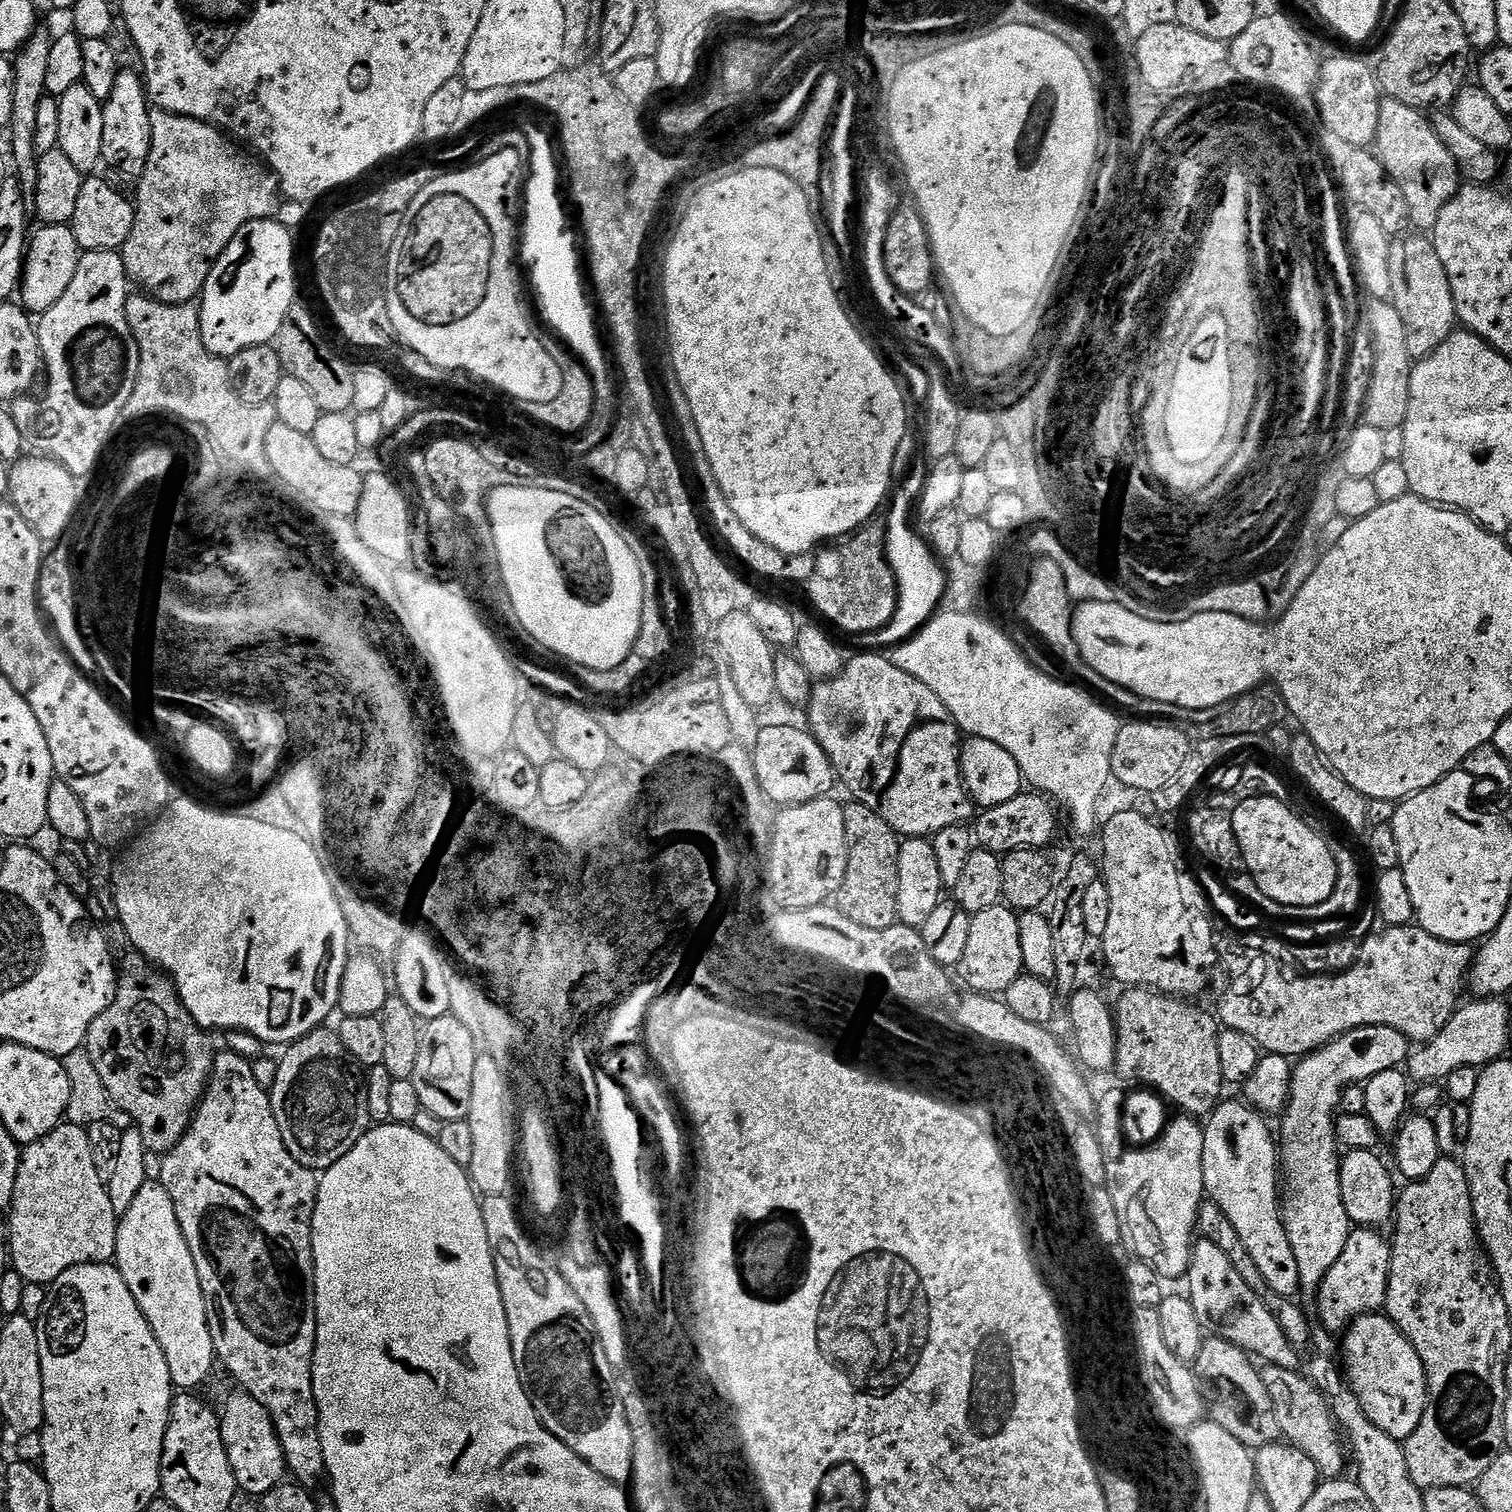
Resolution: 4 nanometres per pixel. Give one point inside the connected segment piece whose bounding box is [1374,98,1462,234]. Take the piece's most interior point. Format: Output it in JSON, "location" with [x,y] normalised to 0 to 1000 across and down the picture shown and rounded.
{"location":[937,105]}

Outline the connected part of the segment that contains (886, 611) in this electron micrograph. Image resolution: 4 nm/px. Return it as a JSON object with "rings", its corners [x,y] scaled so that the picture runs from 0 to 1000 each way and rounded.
{"rings":[[[580,340],[563,354],[542,364],[546,365],[539,366],[538,380],[534,383],[533,391],[538,401],[558,418],[581,417],[591,409],[595,389],[587,369],[587,353],[587,343]]]}

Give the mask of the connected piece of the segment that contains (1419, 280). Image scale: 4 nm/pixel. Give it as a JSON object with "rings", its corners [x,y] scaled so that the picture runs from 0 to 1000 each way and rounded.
{"rings":[[[934,155],[937,156],[927,155],[925,157],[921,159],[921,165],[919,165],[919,192],[921,192],[919,200],[925,205],[925,209],[927,210],[927,216],[930,216],[930,231],[933,231],[935,239],[942,238],[946,234],[948,234],[948,231],[951,231],[951,229],[954,229],[954,226],[956,226],[956,224],[959,224],[960,220],[964,219],[964,212],[963,211],[963,203],[962,202],[962,194],[959,192],[959,184],[956,184],[956,179],[954,176],[954,171],[951,171],[951,165],[948,165],[946,158],[942,155]]]}

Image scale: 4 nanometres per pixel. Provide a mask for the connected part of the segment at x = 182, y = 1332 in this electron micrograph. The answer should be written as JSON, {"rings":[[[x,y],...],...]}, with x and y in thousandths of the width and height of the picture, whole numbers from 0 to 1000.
{"rings":[[[105,782],[95,783],[94,787],[91,787],[89,795],[86,795],[86,800],[79,805],[75,838],[81,843],[83,851],[86,851],[86,856],[89,856],[91,866],[94,866],[99,880],[102,880],[102,885],[104,885],[104,890],[107,890],[107,896],[110,896],[110,903],[112,906],[114,919],[130,919],[132,915],[136,915],[140,904],[144,902],[136,872],[136,858],[131,848],[128,829],[126,829],[126,824],[123,824],[118,803],[115,803],[115,795],[112,795],[112,790]]]}

